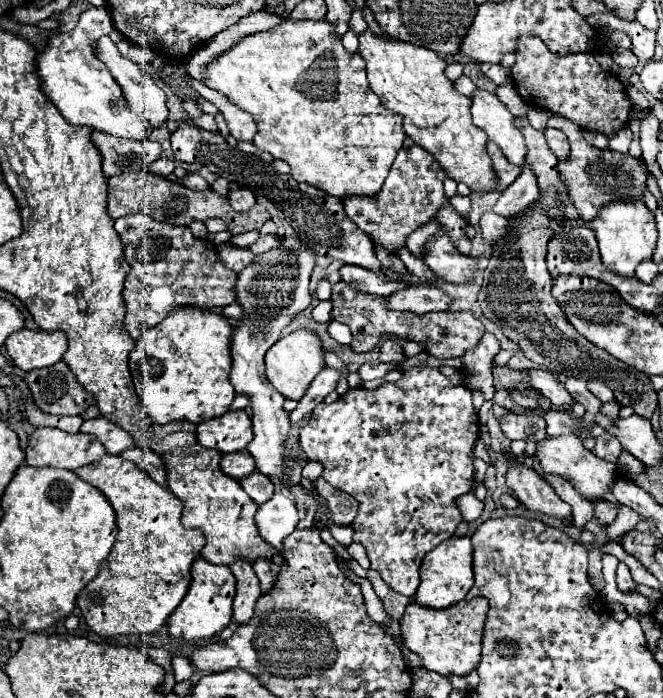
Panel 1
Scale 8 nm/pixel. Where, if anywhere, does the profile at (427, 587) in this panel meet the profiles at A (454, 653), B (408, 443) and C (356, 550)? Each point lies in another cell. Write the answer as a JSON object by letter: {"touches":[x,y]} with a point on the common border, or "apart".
{"A":{"touches":[436,607]},"B":{"touches":[422,561]},"C":"apart"}

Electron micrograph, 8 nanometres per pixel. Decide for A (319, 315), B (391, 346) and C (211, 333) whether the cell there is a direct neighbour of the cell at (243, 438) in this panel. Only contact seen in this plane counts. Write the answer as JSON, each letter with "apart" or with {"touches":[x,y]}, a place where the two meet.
{"A":"apart","B":"apart","C":{"touches":[213,416]}}

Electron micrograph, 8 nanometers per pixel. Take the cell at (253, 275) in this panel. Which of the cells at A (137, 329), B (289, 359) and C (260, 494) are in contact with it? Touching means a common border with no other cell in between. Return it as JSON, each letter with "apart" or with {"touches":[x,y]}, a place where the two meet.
{"A":{"touches":[235,288]},"B":{"touches":[265,368]},"C":{"touches":[264,474]}}

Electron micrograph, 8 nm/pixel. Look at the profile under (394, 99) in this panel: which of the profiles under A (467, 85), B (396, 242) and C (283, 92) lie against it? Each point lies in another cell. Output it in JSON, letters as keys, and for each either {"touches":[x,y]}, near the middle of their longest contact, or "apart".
{"A":{"touches":[460,92]},"B":{"touches":[430,154]},"C":{"touches":[378,96]}}

